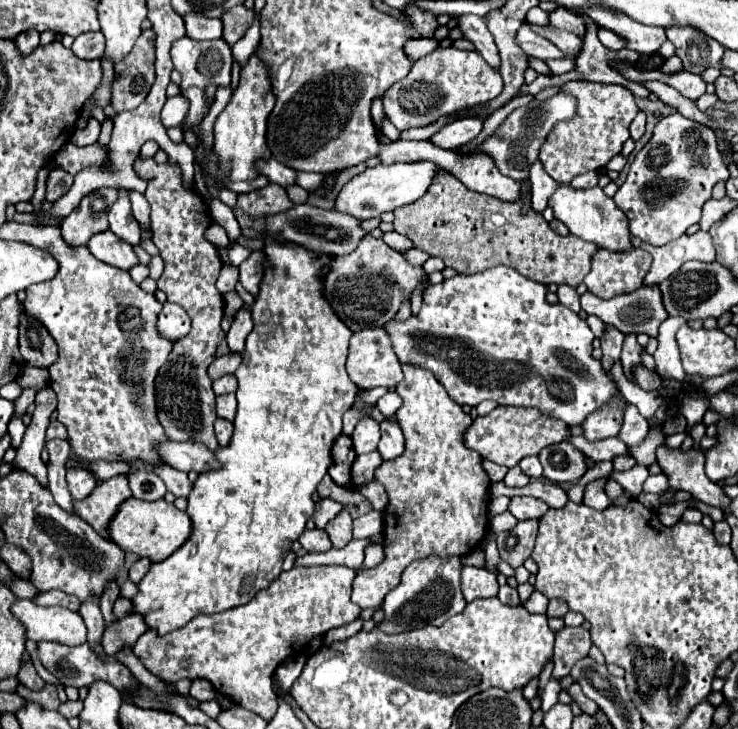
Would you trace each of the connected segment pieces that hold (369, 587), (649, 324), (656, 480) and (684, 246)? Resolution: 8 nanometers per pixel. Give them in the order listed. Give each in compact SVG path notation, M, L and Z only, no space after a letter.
M402 364L404 380L396 386L396 392L404 400L402 408L396 412L396 418L400 422L400 428L406 438L406 454L402 458L396 458L394 462L384 462L378 468L378 482L384 484L388 492L388 506L384 510L384 550L386 558L376 568L364 570L354 578L352 584L352 602L356 602L360 608L376 608L384 602L386 594L398 586L400 576L404 568L416 560L426 558L430 554L438 556L466 556L472 550L476 550L482 540L488 534L488 486L490 480L486 478L486 472L482 470L482 456L474 454L474 450L468 450L462 442L462 434L466 426L470 426L470 416L462 412L462 408L456 402L450 402L450 396L446 390L442 390L440 382L430 374L430 370L416 366L416 364Z
M640 286L634 294L624 294L624 296L616 296L616 298L610 298L610 300L604 300L592 292L586 292L580 296L580 304L582 304L582 310L592 314L592 316L598 316L604 324L610 324L614 326L616 330L620 330L622 334L648 334L650 338L658 338L658 326L662 320L668 318L666 310L662 310L662 298L658 294L658 288L656 290L644 290L644 286Z
M658 474L658 476L648 476L646 482L642 484L642 492L652 492L652 494L660 494L666 490L666 476Z
M696 232L694 236L682 236L674 242L668 242L662 248L650 246L646 242L640 242L638 248L652 254L652 264L648 274L644 276L644 286L658 286L662 280L666 280L670 274L680 270L680 266L688 260L700 260L700 262L714 262L716 248L712 242L712 236L708 232Z

